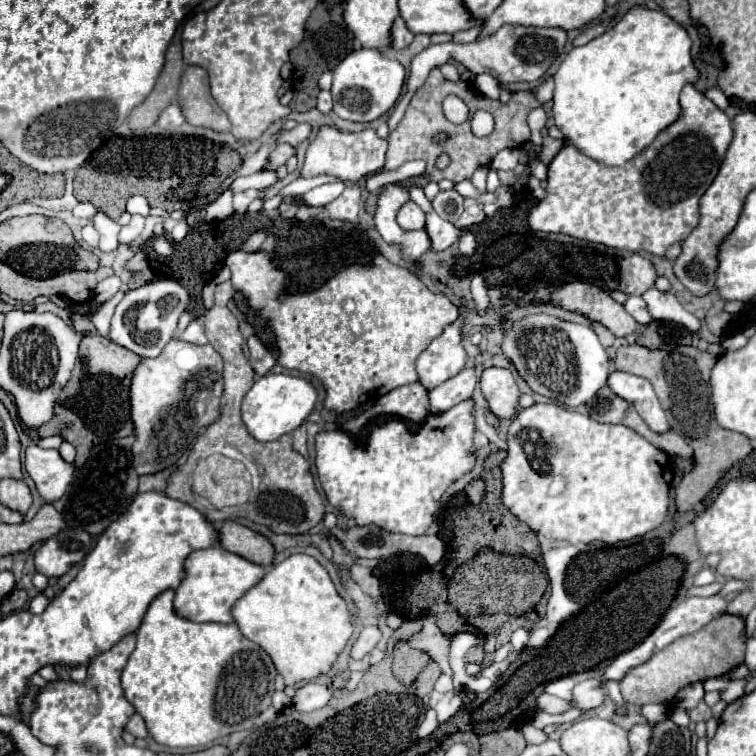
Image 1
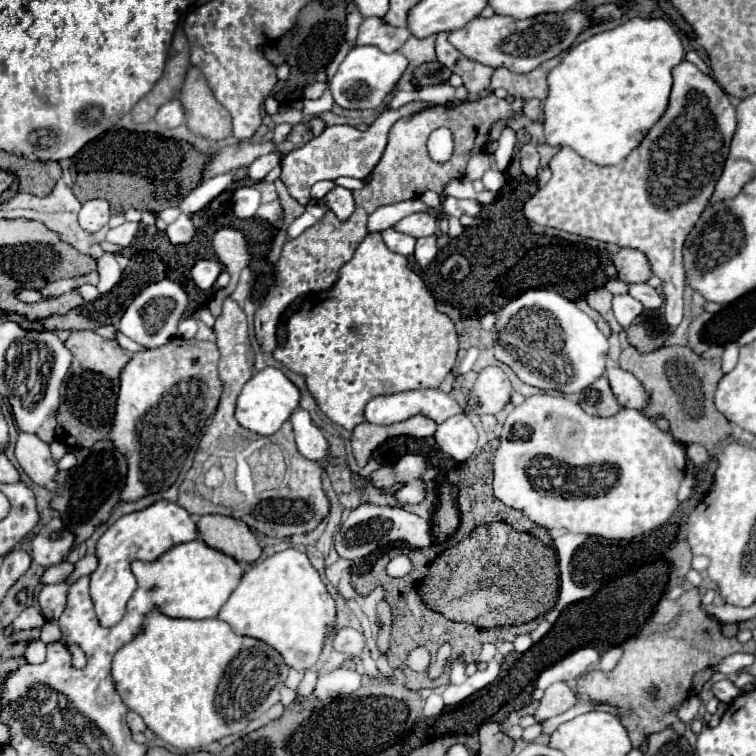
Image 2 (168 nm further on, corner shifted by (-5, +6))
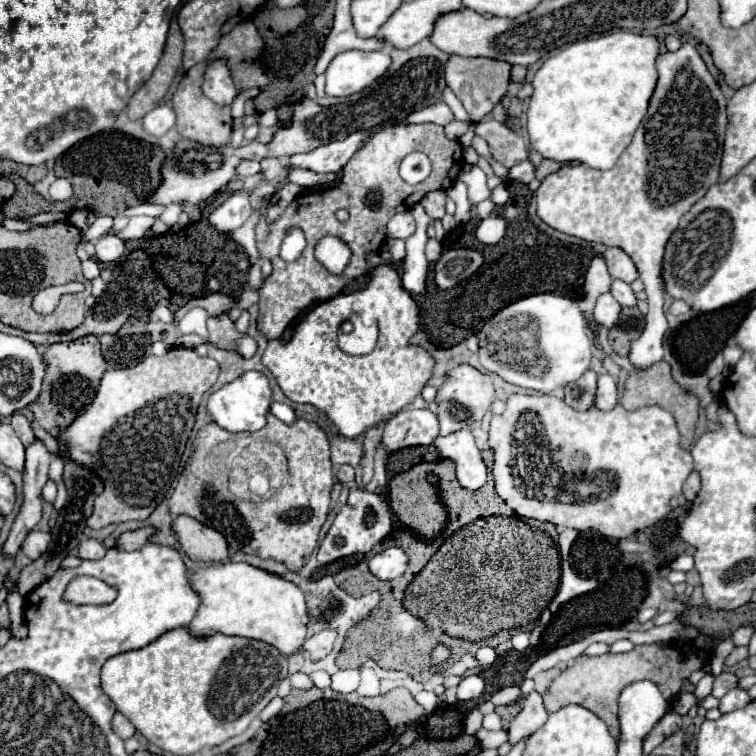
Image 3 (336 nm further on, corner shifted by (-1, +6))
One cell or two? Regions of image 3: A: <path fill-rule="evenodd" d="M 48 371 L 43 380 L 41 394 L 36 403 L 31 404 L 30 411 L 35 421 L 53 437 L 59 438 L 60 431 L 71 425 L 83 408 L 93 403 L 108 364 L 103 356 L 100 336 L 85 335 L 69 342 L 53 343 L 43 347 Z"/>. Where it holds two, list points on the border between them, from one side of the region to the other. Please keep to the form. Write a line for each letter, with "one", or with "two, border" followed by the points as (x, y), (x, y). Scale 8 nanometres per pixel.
A: one

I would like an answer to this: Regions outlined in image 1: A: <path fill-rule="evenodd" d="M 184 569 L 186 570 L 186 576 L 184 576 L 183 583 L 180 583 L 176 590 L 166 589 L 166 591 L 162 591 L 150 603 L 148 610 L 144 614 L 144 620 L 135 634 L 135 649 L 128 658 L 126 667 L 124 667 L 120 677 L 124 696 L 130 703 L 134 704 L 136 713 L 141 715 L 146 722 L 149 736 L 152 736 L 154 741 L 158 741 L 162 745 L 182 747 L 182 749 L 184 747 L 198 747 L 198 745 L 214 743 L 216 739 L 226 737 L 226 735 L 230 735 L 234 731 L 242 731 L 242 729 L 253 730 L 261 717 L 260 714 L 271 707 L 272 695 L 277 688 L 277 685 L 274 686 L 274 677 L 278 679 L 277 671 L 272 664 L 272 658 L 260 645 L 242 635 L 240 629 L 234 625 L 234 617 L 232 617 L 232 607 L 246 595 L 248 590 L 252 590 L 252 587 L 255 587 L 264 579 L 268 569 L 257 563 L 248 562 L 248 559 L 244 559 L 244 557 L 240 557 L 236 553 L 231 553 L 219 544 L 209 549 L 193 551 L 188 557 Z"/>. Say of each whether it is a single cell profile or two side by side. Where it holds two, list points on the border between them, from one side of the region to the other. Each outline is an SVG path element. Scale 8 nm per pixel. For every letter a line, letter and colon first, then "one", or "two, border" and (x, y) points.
A: two, border (175, 590), (173, 608), (181, 616), (196, 622), (214, 621), (233, 625)

